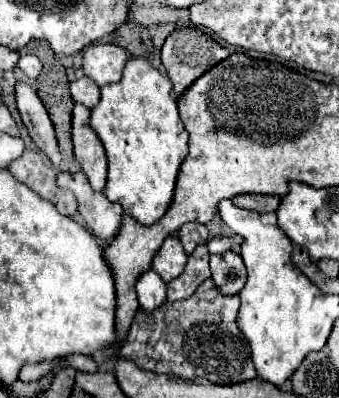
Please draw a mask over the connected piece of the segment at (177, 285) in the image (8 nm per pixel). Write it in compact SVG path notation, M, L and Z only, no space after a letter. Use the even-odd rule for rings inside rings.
M198 246L190 256L188 256L188 262L186 262L186 268L184 272L174 278L172 282L168 282L168 288L166 288L166 302L176 302L176 300L186 300L190 298L196 288L206 280L210 278L210 266L208 266L208 248L206 246Z

